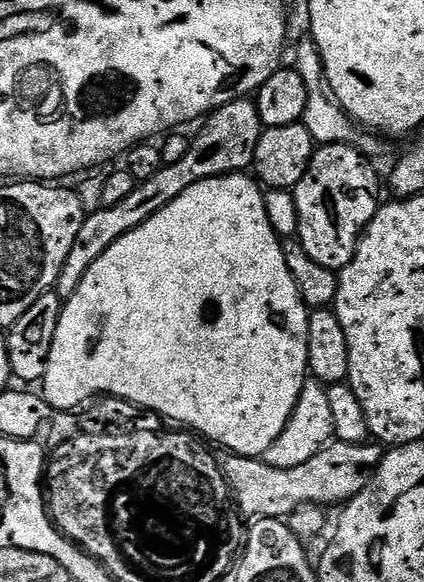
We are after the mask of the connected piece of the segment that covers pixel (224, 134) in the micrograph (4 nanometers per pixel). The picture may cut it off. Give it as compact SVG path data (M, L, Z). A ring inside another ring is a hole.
M237 98L223 104L204 119L203 125L205 127L198 132L197 139L194 137L190 141L189 151L187 156L183 156L183 160L170 166L165 165L159 172L155 172L151 180L136 186L131 196L123 200L123 204L102 206L94 214L85 215L83 228L79 228L79 236L75 236L75 244L71 244L71 252L67 252L67 260L57 277L55 290L62 299L72 296L75 288L79 288L87 268L91 268L91 264L95 264L95 260L99 260L99 256L103 256L103 252L107 252L107 248L115 244L115 240L142 226L151 216L155 216L155 212L171 204L171 200L175 200L179 192L191 188L191 184L204 178L214 178L220 174L239 174L252 167L255 148L259 144L263 129L256 101Z

